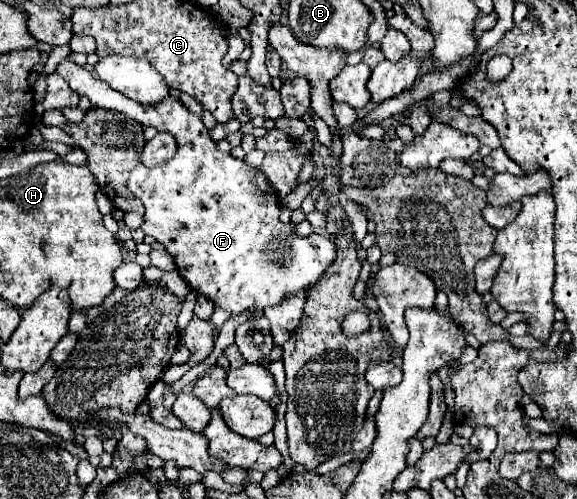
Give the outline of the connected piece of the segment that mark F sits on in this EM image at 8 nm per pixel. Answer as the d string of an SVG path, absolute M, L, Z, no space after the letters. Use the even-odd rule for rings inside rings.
M63 60L57 66L57 72L67 80L71 90L75 90L79 96L87 96L93 106L105 110L119 110L143 126L155 126L159 132L175 136L179 146L177 158L171 158L163 166L155 168L137 164L127 180L127 188L145 206L145 220L141 230L167 248L167 252L175 258L179 274L189 282L189 286L197 294L205 296L217 308L223 308L233 316L249 310L249 318L259 318L263 316L263 310L267 306L277 306L279 302L287 300L289 296L301 290L311 290L311 286L315 286L315 282L319 282L319 278L327 272L327 268L335 260L335 246L331 244L329 236L299 236L295 232L297 224L281 222L279 196L271 188L267 176L261 170L249 166L247 162L221 152L217 148L217 142L211 138L211 132L205 128L201 116L185 108L185 104L179 98L167 96L163 102L157 102L155 106L139 106L139 102L131 102L131 98L111 90L111 86L95 78L89 70L69 60Z

